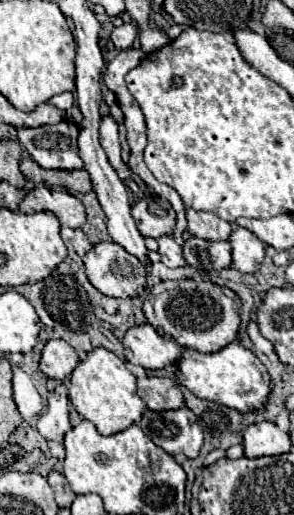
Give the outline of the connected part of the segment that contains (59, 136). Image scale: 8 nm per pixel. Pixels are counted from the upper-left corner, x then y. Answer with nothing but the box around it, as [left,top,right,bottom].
[18,119,84,169]

